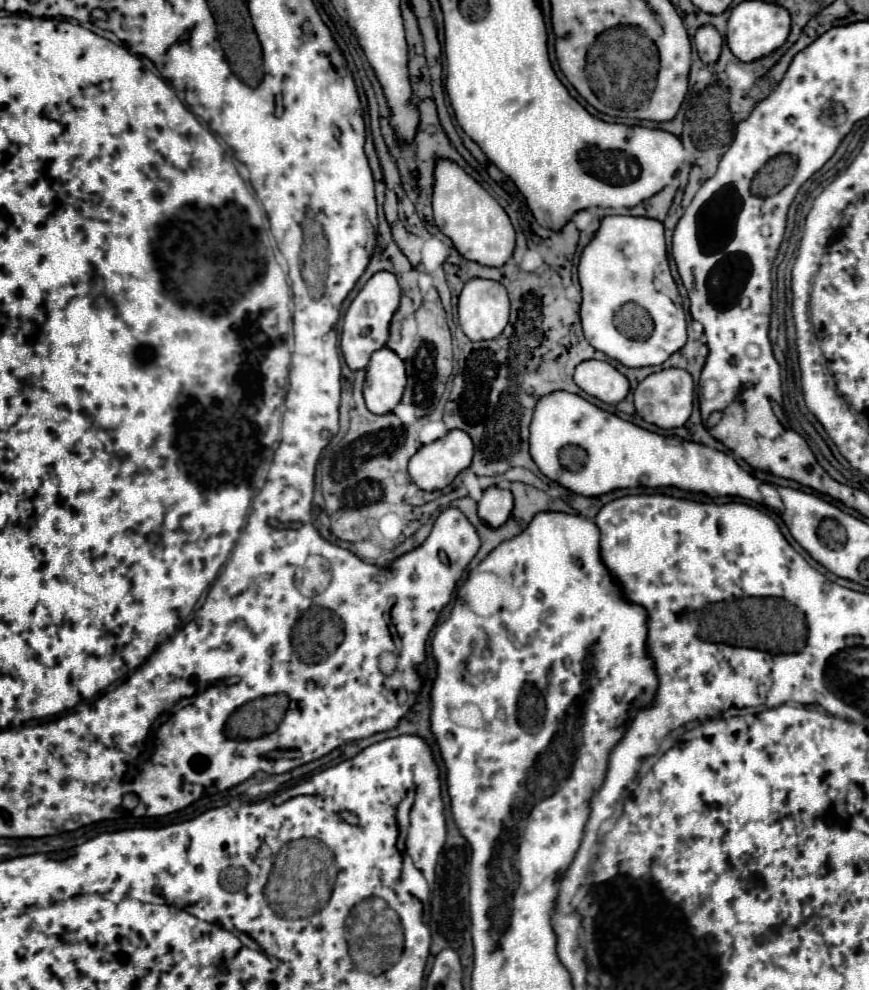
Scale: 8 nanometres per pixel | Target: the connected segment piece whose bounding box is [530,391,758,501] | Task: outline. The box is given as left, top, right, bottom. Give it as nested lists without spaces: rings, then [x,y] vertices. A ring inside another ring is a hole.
[[[554,391],[540,397],[530,425],[530,455],[538,469],[562,487],[596,497],[628,487],[680,487],[710,497],[744,497],[754,501],[758,479],[744,471],[730,455],[702,443],[662,437],[608,411],[588,405],[584,397]]]

